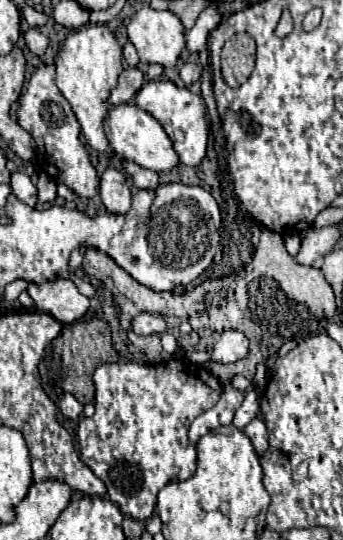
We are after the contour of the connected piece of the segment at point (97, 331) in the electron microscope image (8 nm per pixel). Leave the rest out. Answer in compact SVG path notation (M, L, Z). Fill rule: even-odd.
M91 320L91 322L77 322L77 324L64 325L61 336L55 338L48 345L43 357L46 358L42 358L39 363L39 374L42 388L50 398L55 393L57 394L51 387L59 386L63 392L73 394L81 404L91 404L95 400L93 370L97 368L97 364L117 362L120 356L114 349L111 330L107 326L107 322ZM43 377L48 378L42 381Z

